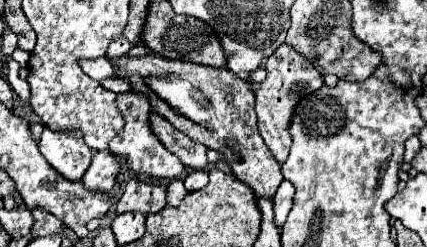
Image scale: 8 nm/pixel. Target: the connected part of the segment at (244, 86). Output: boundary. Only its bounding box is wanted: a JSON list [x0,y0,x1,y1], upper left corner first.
[109,54,283,198]

